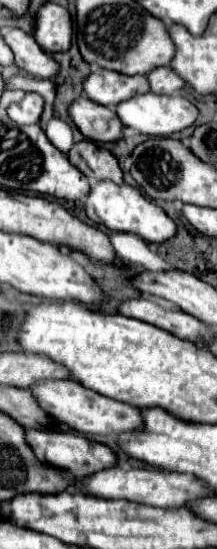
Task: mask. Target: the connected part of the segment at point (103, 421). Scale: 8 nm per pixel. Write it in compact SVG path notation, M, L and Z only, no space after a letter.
M42 380L36 386L30 388L32 394L36 396L36 400L40 402L40 406L52 414L52 418L56 418L58 422L68 424L70 428L84 432L84 434L104 434L104 436L120 436L124 432L136 432L136 430L144 430L144 416L140 410L132 408L130 404L118 402L118 400L110 400L94 390L84 388L78 382L70 382L70 380Z

